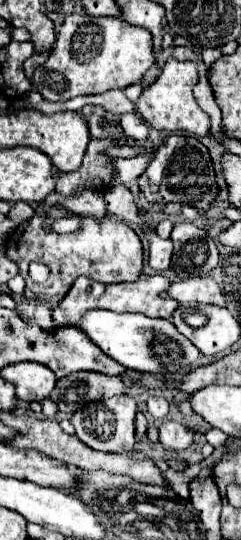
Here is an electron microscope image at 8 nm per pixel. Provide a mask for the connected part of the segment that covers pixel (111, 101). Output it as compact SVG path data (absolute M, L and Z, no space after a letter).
M108 91L108 93L100 93L100 95L88 95L88 97L80 97L80 103L92 103L92 105L100 105L104 107L108 113L112 113L116 119L120 119L124 113L136 113L134 103L130 103L122 91Z

